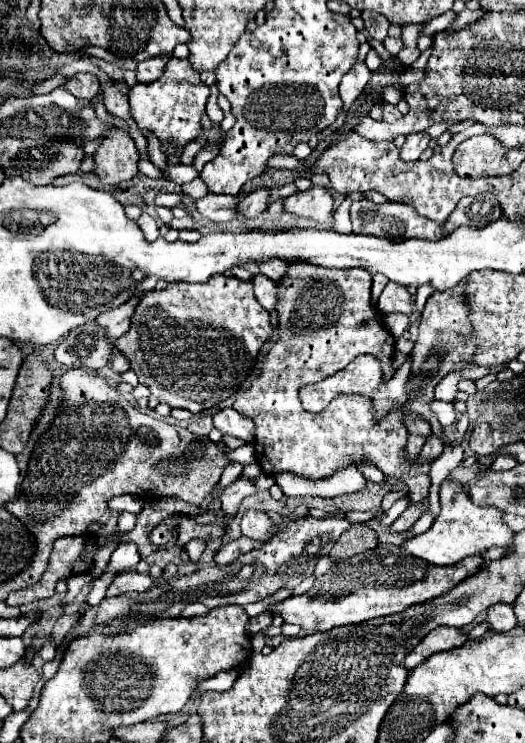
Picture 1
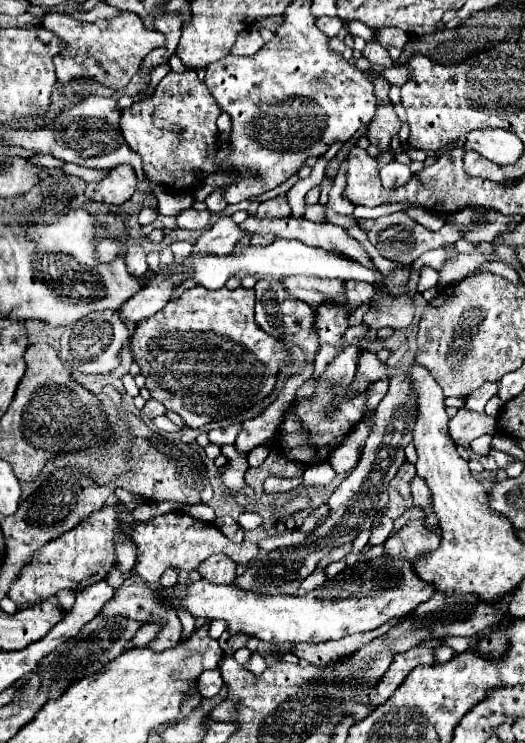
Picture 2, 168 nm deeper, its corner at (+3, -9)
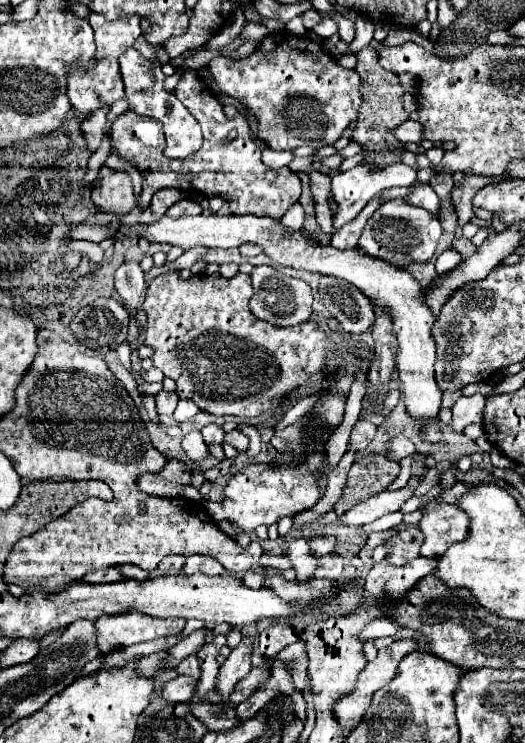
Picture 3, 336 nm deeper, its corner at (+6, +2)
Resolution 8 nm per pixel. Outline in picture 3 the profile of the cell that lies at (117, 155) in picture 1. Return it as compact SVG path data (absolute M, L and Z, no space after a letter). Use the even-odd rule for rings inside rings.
M113 170L109 176L101 178L101 184L91 192L93 202L101 212L129 214L135 208L133 184L127 172Z

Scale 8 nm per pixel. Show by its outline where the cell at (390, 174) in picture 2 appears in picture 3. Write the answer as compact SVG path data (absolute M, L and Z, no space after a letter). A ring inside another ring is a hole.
M401 162L397 164L389 164L385 168L367 168L367 166L355 166L347 172L337 172L333 178L331 178L331 190L333 190L333 196L335 200L339 202L339 212L335 216L335 222L333 222L333 230L341 228L343 224L347 224L349 220L353 220L363 208L365 204L375 196L379 194L381 190L385 188L395 188L395 186L405 186L409 188L411 184L415 184L417 180L417 170L411 168L411 166L405 166Z

